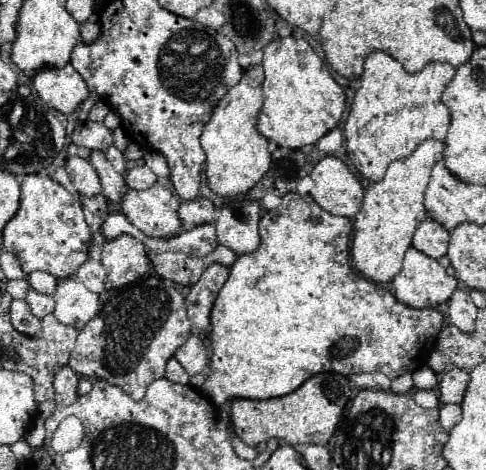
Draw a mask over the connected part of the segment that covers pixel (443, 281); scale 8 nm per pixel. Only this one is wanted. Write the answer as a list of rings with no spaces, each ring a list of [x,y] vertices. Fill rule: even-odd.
[[[410,247],[404,255],[404,269],[392,281],[394,295],[400,303],[416,309],[436,307],[452,297],[458,281],[448,277],[444,269],[430,257]]]

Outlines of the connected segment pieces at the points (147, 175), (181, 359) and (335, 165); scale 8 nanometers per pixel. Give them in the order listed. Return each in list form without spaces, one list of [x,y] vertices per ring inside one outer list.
[[[136,165],[126,171],[126,185],[132,189],[148,189],[156,181],[158,181],[158,177],[146,165]]]
[[[190,335],[188,341],[186,341],[182,347],[178,347],[176,353],[174,353],[176,361],[184,367],[184,371],[186,371],[188,375],[202,373],[202,371],[206,369],[206,365],[208,365],[206,355],[204,355],[204,349],[202,349],[200,343],[202,343],[202,341],[200,341],[198,337]]]
[[[324,157],[322,161],[316,163],[316,167],[310,173],[310,179],[314,181],[314,189],[312,189],[312,199],[328,213],[332,215],[340,215],[340,217],[348,217],[352,219],[358,211],[360,211],[360,203],[362,203],[362,187],[360,183],[354,179],[354,175],[346,169],[346,165],[336,159],[336,157]]]

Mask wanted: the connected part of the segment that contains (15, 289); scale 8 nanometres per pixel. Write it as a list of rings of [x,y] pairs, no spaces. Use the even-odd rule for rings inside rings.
[[[24,277],[10,281],[10,295],[16,299],[24,299],[28,293],[28,281]]]

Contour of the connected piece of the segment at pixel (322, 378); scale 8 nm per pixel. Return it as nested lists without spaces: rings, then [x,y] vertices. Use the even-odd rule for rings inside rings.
[[[318,373],[312,375],[306,383],[302,383],[296,391],[284,397],[266,401],[234,399],[230,405],[234,435],[250,447],[258,447],[268,439],[278,439],[290,447],[296,447],[300,443],[326,445],[338,427],[343,409],[349,400],[348,395],[350,395],[348,377],[338,373]]]

